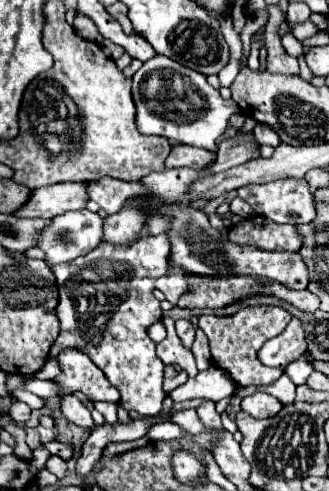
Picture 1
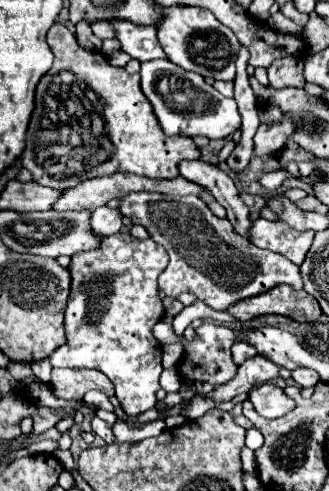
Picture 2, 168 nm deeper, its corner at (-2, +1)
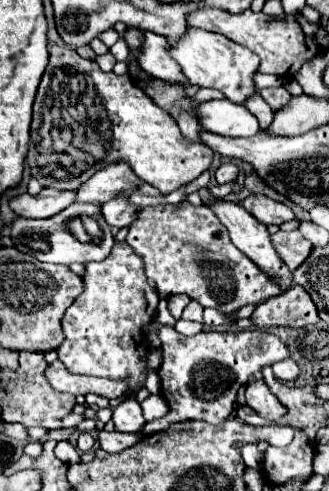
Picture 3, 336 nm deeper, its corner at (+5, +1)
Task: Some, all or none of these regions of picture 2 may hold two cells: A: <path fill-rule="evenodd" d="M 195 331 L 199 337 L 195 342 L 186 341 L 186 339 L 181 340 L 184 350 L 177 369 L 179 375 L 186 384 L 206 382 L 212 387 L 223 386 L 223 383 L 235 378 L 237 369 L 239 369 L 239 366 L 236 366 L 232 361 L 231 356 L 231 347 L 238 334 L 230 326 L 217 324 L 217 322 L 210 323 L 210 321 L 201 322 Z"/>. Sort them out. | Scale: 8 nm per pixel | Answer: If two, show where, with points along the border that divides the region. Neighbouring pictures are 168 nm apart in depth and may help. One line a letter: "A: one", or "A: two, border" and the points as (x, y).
A: one

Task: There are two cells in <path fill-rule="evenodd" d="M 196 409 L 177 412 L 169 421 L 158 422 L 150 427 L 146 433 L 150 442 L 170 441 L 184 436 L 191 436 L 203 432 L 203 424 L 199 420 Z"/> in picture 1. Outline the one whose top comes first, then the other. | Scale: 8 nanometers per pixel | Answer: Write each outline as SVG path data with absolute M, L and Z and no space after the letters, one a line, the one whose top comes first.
M187 409L187 411L177 412L177 415L174 415L170 420L188 434L196 435L203 432L203 424L196 413L196 409Z
M169 420L152 425L150 430L146 433L146 436L149 438L150 442L156 442L176 440L184 436L191 436L191 434L188 434L188 432L184 431L180 426Z

